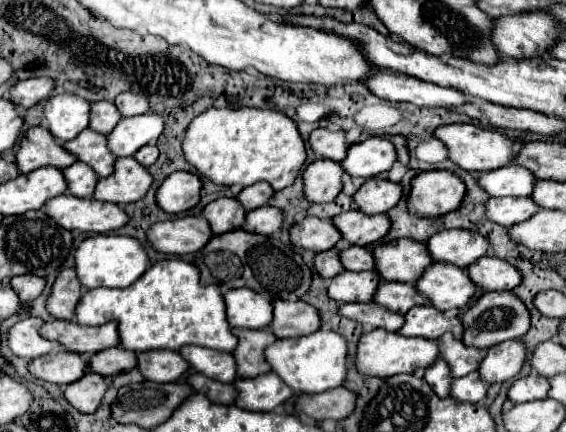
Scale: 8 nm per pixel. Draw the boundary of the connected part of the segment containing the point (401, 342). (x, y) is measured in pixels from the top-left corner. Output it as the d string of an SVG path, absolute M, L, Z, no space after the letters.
M372 330L364 334L358 342L358 354L356 354L356 366L362 374L368 376L396 376L396 374L412 374L418 368L428 368L438 360L440 348L436 340L426 340L426 338L406 338L398 332L388 332L388 330Z

